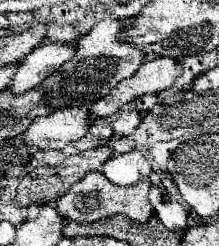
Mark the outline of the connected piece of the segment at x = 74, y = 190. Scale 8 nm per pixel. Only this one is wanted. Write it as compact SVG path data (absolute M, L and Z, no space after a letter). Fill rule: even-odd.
M88 172L80 182L72 184L72 188L56 200L56 212L62 218L74 220L74 222L96 222L100 218L108 218L108 216L114 216L114 214L124 214L130 220L144 224L154 214L154 210L148 202L150 186L152 184L146 178L146 180L140 180L138 184L134 184L134 186L122 188L122 186L116 186L116 184L108 182L106 176L100 174L100 172Z

